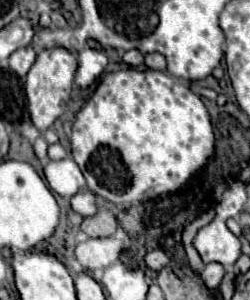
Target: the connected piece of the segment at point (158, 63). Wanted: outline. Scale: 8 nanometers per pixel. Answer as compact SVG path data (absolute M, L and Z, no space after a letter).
M149 53L149 55L145 55L145 67L165 71L165 57L161 53Z

